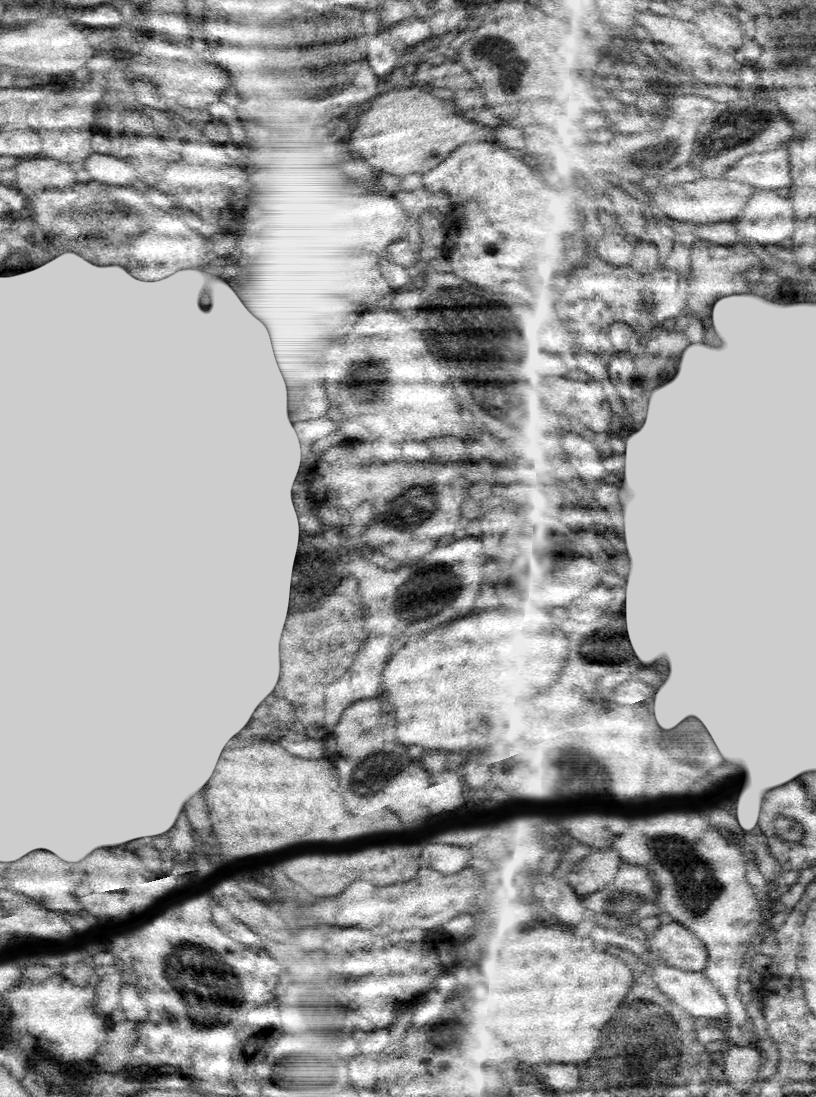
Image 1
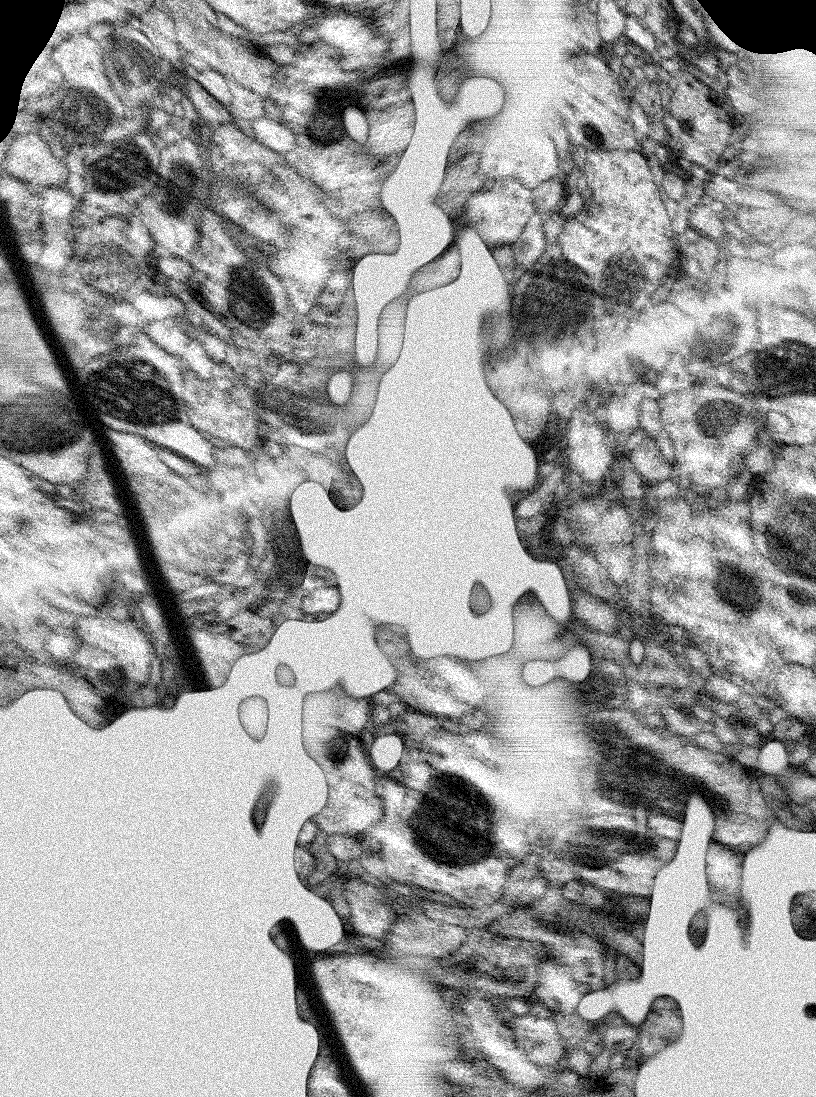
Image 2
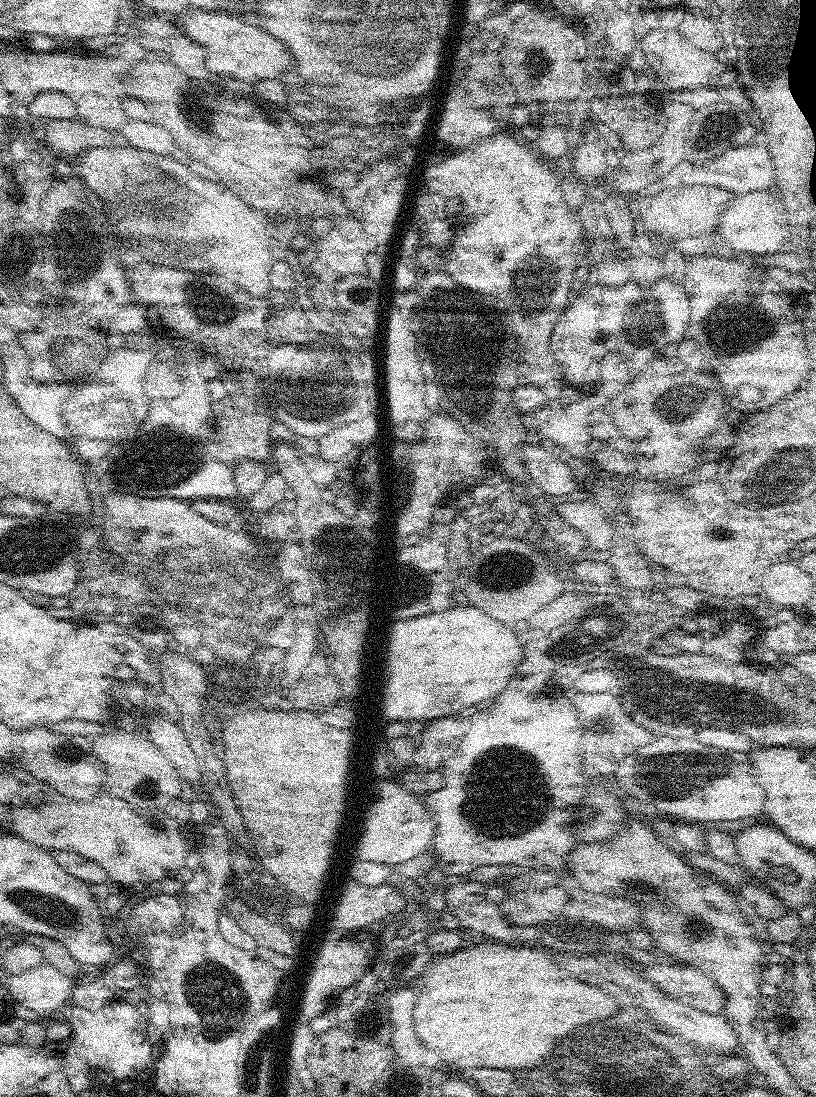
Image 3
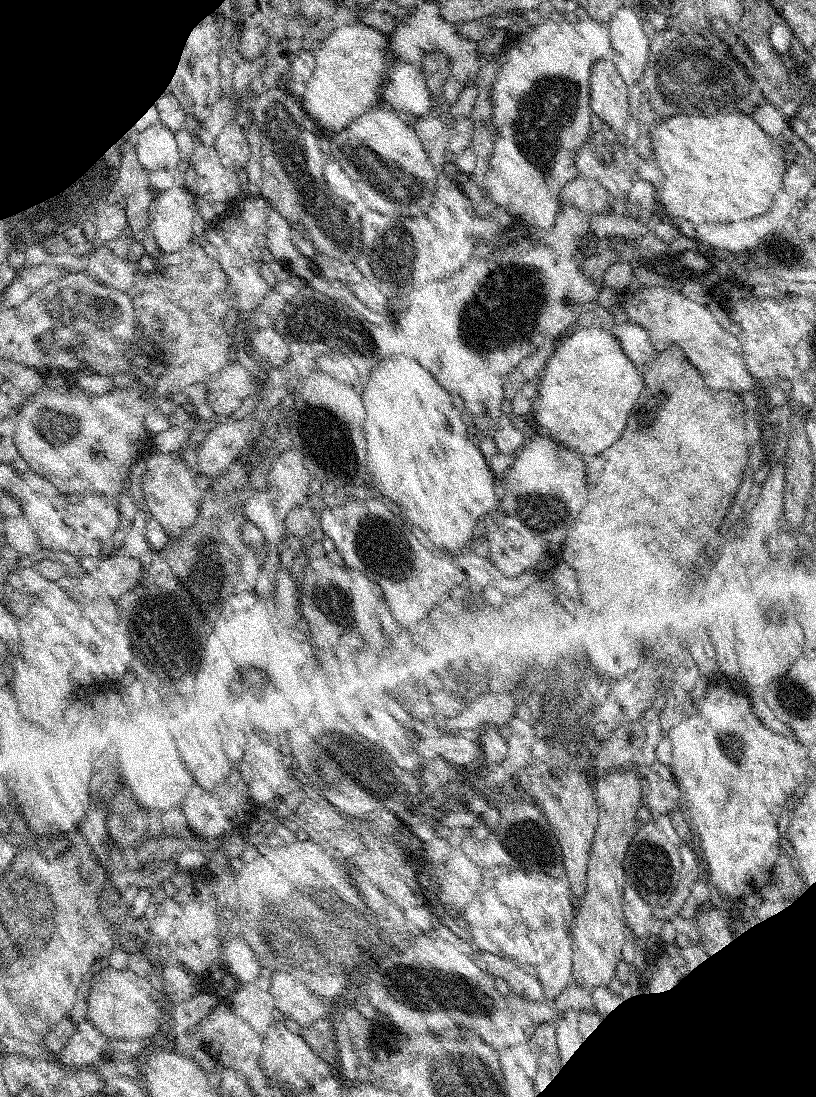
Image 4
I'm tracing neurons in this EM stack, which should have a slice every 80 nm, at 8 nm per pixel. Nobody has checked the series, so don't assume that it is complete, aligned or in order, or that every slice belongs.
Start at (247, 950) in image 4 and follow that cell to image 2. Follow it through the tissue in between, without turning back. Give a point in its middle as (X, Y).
(277, 137)

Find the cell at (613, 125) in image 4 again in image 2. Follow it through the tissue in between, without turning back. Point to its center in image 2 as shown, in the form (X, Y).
(538, 1037)

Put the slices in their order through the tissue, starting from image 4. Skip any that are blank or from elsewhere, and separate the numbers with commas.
4, 1, 3, 2

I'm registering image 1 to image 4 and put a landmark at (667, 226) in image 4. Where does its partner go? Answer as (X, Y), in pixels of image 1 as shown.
(524, 919)

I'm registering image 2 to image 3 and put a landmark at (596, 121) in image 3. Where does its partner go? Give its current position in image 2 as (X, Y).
(717, 193)

